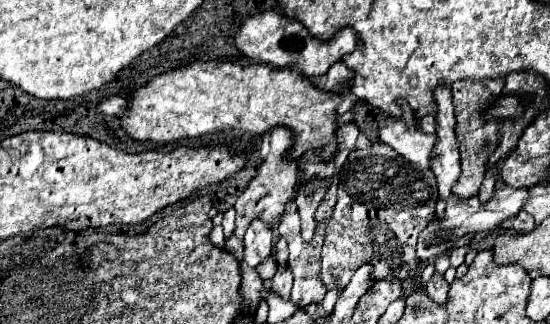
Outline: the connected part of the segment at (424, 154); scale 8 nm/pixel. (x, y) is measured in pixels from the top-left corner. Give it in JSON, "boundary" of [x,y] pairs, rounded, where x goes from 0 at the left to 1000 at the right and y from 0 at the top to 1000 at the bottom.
{"boundary":[[[729,318],[733,361],[729,367],[704,367],[689,392],[689,423],[696,441],[715,454],[736,497],[758,509],[762,522],[780,522],[787,503],[787,460],[791,460],[791,417],[776,417],[740,386],[751,380],[751,343],[740,318]]]}

